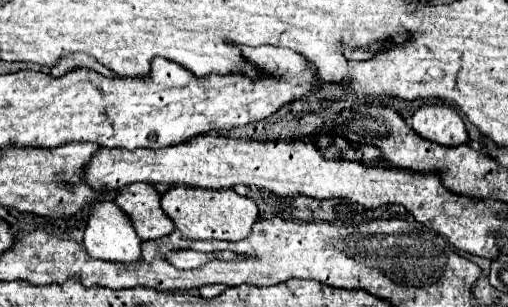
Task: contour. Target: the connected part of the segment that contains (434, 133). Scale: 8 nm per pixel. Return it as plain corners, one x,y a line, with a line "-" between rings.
424,105
412,115
412,129
428,139
446,147
468,143
468,133
462,117
448,105

